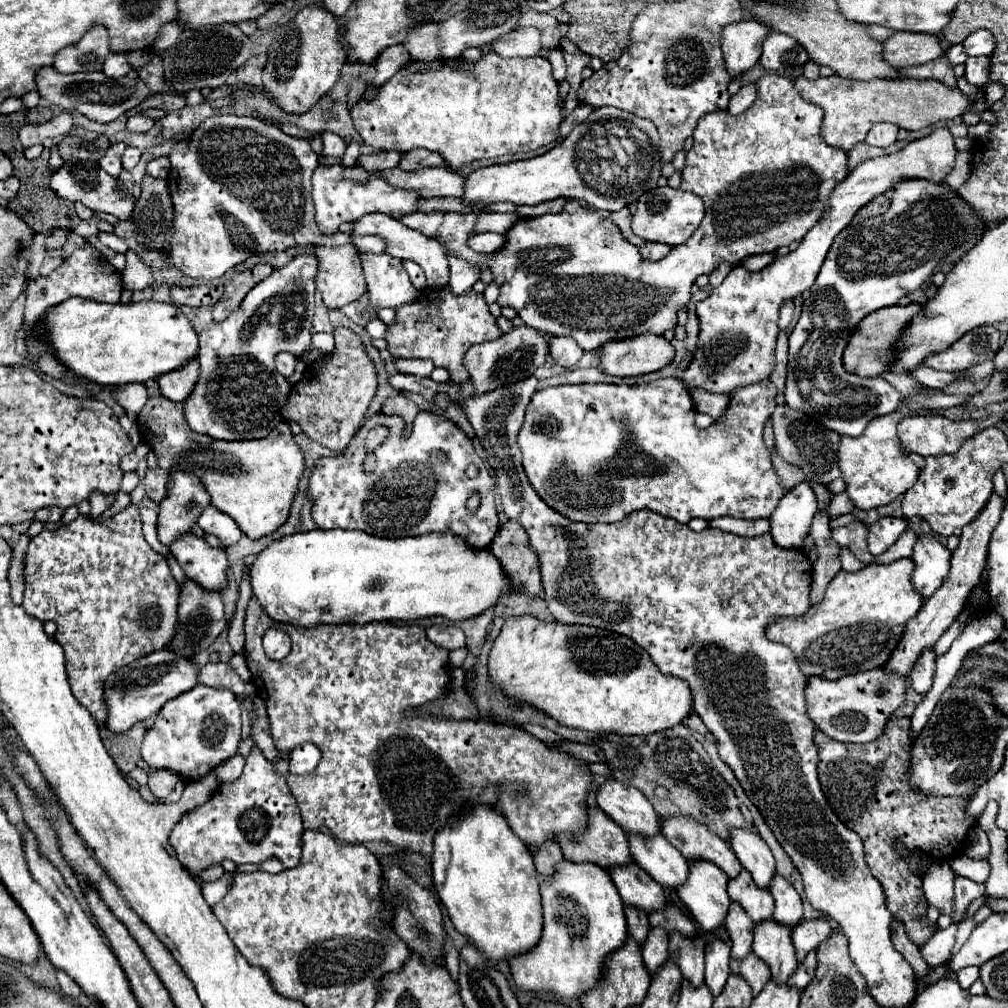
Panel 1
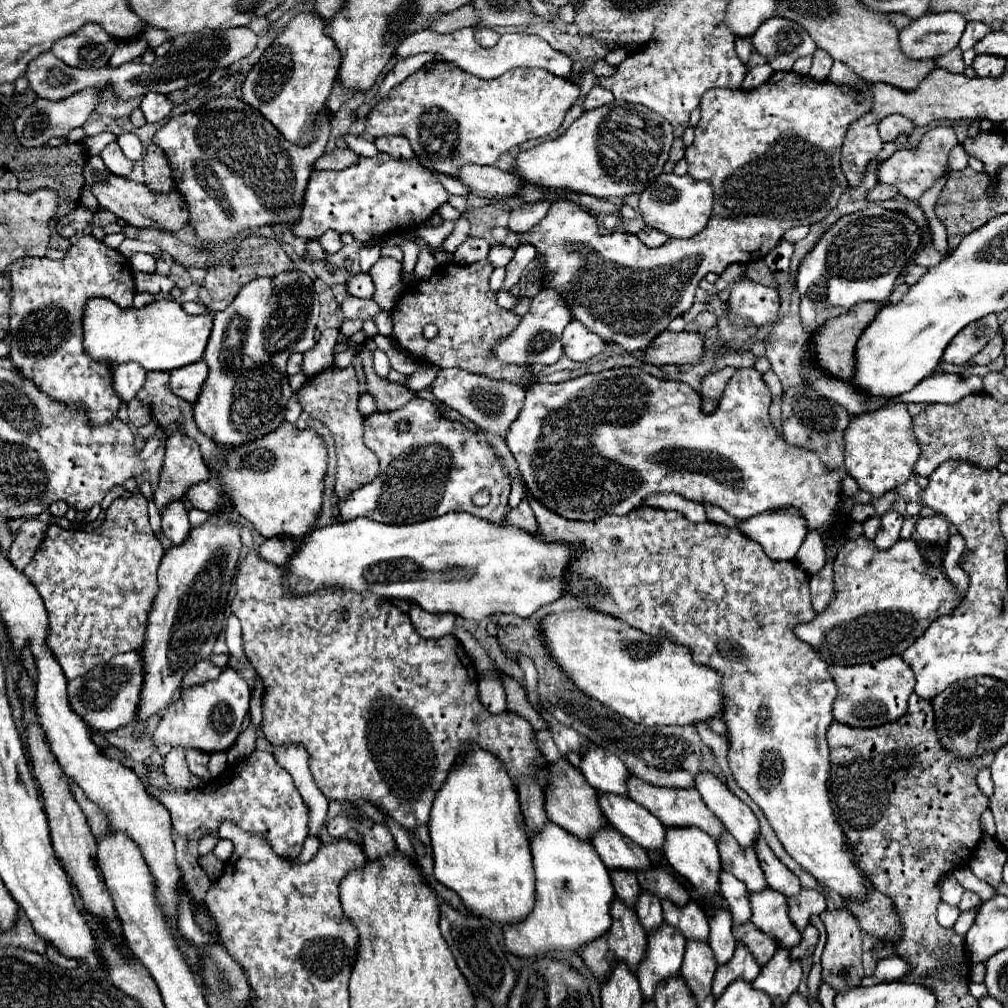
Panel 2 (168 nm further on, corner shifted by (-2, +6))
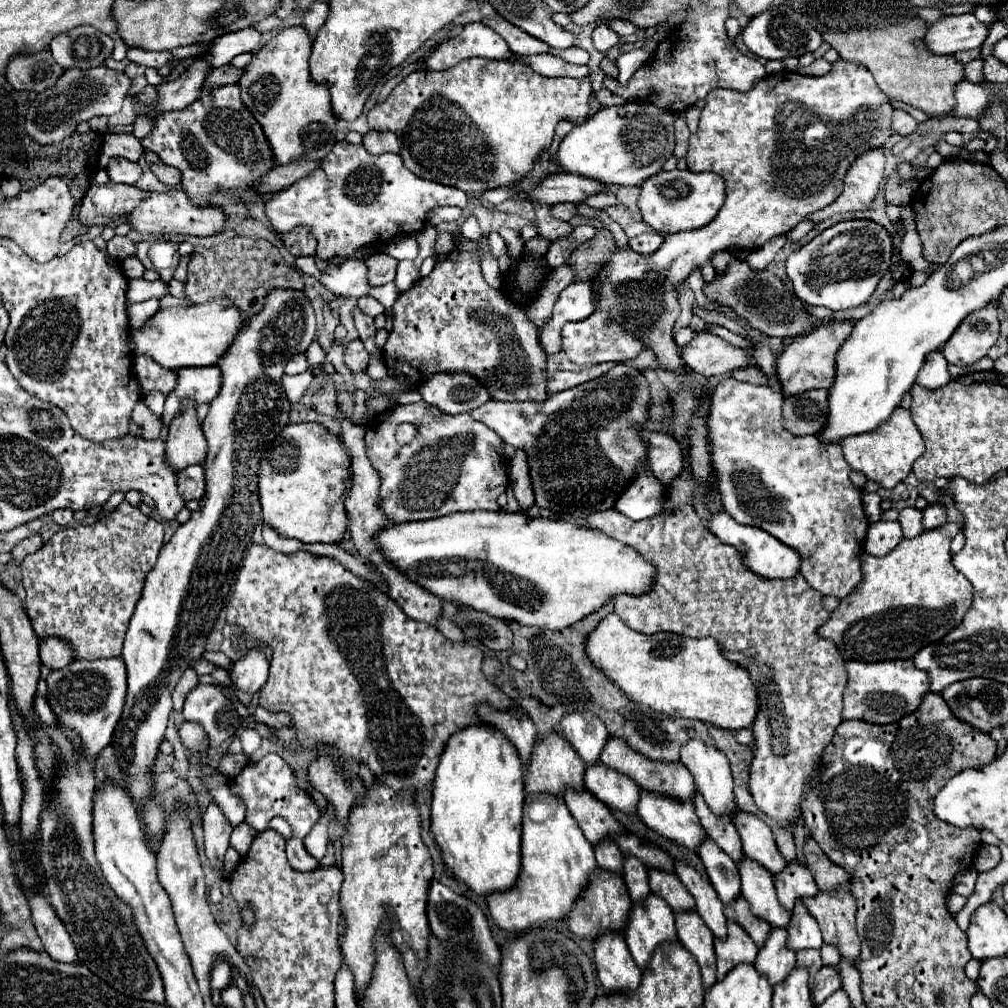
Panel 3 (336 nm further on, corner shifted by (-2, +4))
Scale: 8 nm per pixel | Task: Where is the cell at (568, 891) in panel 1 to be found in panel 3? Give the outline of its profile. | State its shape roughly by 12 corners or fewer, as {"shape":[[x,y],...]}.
{"shape":[[527,795],[521,873],[487,895],[513,933],[563,919],[597,869],[565,801]]}

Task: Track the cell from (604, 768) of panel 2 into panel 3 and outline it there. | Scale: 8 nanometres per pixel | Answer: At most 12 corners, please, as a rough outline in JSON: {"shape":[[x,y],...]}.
{"shape":[[567,713],[559,729],[585,763],[609,737],[593,713]]}

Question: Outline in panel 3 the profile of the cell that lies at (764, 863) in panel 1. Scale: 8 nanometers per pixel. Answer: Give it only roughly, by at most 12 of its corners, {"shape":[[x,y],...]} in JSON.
{"shape":[[687,741],[681,761],[713,813],[737,807],[727,757]]}

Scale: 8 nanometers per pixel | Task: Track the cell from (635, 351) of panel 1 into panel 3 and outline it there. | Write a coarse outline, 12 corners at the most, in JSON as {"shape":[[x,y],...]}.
{"shape":[[697,333],[681,359],[705,377],[753,365],[751,353]]}

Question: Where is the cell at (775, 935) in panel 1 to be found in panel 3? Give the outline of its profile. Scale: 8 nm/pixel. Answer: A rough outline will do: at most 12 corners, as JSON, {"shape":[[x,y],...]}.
{"shape":[[749,857],[737,861],[741,895],[769,925],[785,929],[773,875]]}

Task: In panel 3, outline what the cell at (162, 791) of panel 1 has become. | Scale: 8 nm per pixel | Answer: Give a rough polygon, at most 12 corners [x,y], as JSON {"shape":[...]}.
{"shape":[[193,721],[179,727],[189,755],[209,747],[203,727]]}

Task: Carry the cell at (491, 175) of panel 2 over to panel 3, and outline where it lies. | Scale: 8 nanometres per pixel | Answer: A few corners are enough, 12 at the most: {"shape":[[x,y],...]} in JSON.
{"shape":[[573,173],[543,179],[537,199],[553,205],[565,201],[583,203],[605,185]]}

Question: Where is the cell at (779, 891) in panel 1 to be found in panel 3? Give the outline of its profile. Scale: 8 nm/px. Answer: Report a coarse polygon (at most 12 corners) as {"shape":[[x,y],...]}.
{"shape":[[737,809],[733,825],[743,853],[771,873],[785,867],[765,821]]}

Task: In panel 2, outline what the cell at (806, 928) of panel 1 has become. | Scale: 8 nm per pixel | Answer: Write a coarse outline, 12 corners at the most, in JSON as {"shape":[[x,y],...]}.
{"shape":[[801,891],[787,899],[789,917],[799,933],[813,915],[827,911],[825,895]]}

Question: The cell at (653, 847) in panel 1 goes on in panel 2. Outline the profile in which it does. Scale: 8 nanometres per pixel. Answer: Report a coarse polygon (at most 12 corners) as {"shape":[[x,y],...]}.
{"shape":[[599,795],[609,823],[645,851],[663,851],[665,827],[645,807]]}

